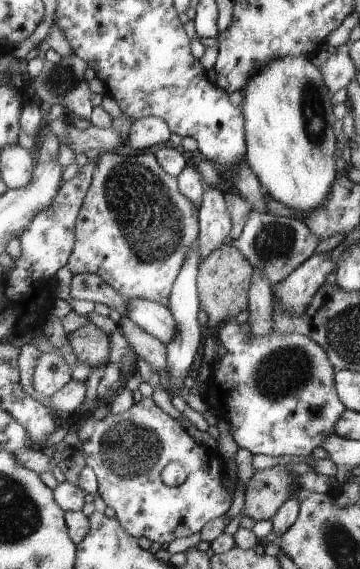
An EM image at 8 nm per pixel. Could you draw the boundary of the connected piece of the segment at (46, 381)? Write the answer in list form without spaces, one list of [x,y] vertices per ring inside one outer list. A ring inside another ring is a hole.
[[[60,352],[42,353],[38,358],[36,370],[34,370],[33,386],[35,390],[40,395],[52,396],[72,380],[72,368],[74,366],[68,366]]]

